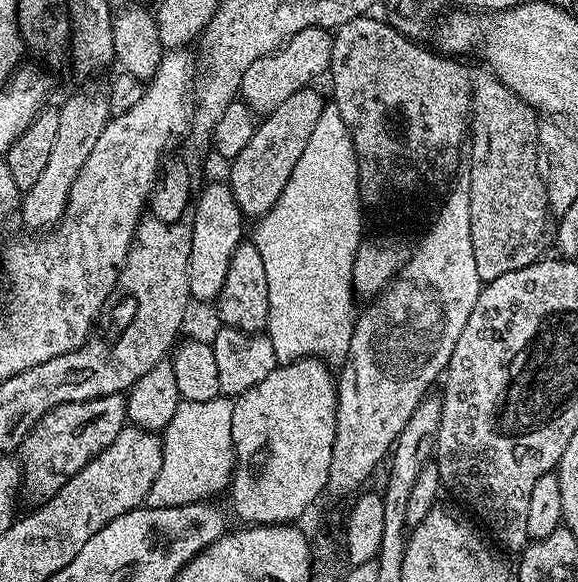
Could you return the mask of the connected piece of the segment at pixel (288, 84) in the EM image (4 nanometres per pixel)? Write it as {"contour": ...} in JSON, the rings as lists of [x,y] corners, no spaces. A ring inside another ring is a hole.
{"contour":[[[308,27],[299,29],[291,41],[272,51],[267,57],[259,57],[259,61],[251,61],[247,73],[243,73],[243,81],[239,92],[240,98],[249,106],[254,116],[264,117],[270,115],[276,107],[283,105],[291,93],[310,86],[322,74],[328,72],[331,61],[333,37],[330,28]]]}

